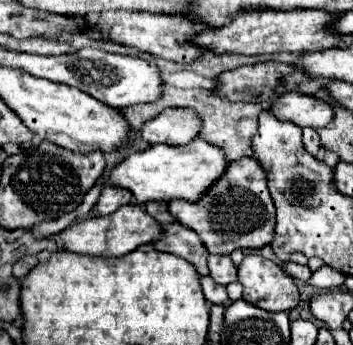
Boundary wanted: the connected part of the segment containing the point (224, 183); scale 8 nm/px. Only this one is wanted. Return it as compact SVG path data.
M239 158L229 162L227 170L213 182L201 200L171 200L171 216L185 228L195 230L209 254L231 254L237 248L263 248L273 240L275 206L267 190L265 172L255 158Z

